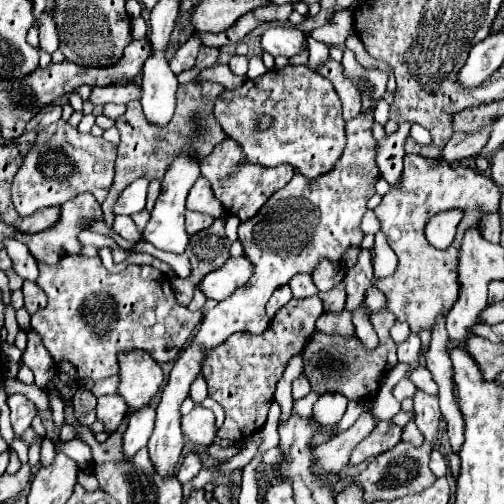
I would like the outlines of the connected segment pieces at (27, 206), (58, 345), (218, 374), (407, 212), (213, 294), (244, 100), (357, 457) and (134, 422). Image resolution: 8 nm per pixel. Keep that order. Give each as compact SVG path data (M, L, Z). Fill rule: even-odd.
M60 120L40 130L34 146L24 156L24 162L12 184L12 202L22 216L30 216L46 206L62 206L84 192L94 194L102 204L112 186L114 160L114 144L106 142L104 138L94 138L92 134L80 134L76 128Z
M66 256L54 266L38 264L40 276L38 286L48 296L48 306L42 312L32 314L32 328L42 336L46 350L58 366L58 372L66 374L70 380L100 380L116 374L118 360L116 354L124 348L142 348L152 354L160 364L172 362L182 352L188 336L196 330L202 320L200 312L190 312L180 306L174 298L168 276L152 266L128 266L124 272L110 274L100 258Z
M318 296L292 298L276 312L278 316L274 316L274 328L268 328L262 334L232 334L224 344L208 352L202 376L208 384L208 396L214 398L226 412L226 420L218 430L220 438L242 440L264 426L268 408L274 400L276 382L282 378L288 360L302 352L308 336L314 332L314 322L322 312L324 304Z
M418 154L404 156L404 172L400 188L392 188L374 208L378 220L382 222L382 232L390 248L398 256L398 268L392 276L378 280L376 288L384 292L388 310L400 322L408 322L412 332L420 332L422 328L432 328L436 316L440 312L448 314L448 308L456 302L460 284L456 280L458 272L458 250L460 250L460 236L468 224L480 222L486 212L498 212L500 206L500 190L498 186L484 176L482 172L462 166L462 164L448 164L434 158L424 158ZM448 208L462 208L464 218L458 224L456 238L446 250L436 250L428 244L424 236L426 222L438 214L440 210Z
M244 256L236 260L230 258L222 268L204 276L198 288L206 298L220 302L220 300L226 300L236 290L236 286L244 284L244 280L248 280L250 274L252 274L252 264L248 258Z
M308 66L274 68L260 78L246 80L236 90L224 90L214 102L214 116L226 136L240 144L246 162L260 166L292 164L306 178L330 172L346 148L342 102L332 82ZM260 116L270 116L272 126L256 130Z
M388 420L378 422L376 428L354 448L348 466L358 466L364 460L394 448L400 442L400 434L402 434L400 426L392 426Z
M144 406L130 414L128 430L124 434L124 454L126 456L132 458L134 452L138 452L140 448L148 444L148 438L154 430L154 416L156 416L154 406Z

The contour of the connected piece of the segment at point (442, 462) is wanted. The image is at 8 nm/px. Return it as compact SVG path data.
M438 448L432 452L430 468L432 468L432 472L436 474L436 478L440 478L440 476L446 476L446 474L448 474L448 462L446 462L444 454L442 454Z

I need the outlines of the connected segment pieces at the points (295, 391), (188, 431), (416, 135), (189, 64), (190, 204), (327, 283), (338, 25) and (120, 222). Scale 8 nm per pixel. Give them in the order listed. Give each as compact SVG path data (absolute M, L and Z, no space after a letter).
M300 376L300 378L296 378L294 384L292 384L292 398L294 398L294 400L304 398L310 390L312 390L312 388L310 388L310 384L308 384L308 378L306 378L306 376Z
M194 406L194 410L182 416L182 432L188 440L192 440L198 448L206 448L214 440L214 414L204 406Z
M414 124L414 126L412 126L412 130L409 132L409 135L414 138L420 146L430 146L430 144L432 144L430 132L428 132L424 126L420 126L420 124Z
M190 38L186 44L182 44L178 48L178 52L174 54L174 58L170 60L170 70L178 76L180 72L184 70L190 70L194 68L196 64L196 54L198 54L198 48L200 48L200 38Z
M204 178L200 182L196 182L188 194L188 202L186 202L186 208L188 210L196 210L196 212L204 212L204 214L210 214L214 220L216 218L222 218L226 212L224 212L224 206L220 204L220 200L216 200L212 196L212 189L209 182L206 182Z
M328 260L320 262L320 268L316 268L316 272L312 274L320 292L332 290L342 280L342 276L344 276L344 270L338 264L332 264Z
M340 10L338 14L334 14L334 20L326 22L324 26L316 28L310 32L312 38L328 44L328 46L344 46L346 38L354 32L354 20L352 20L352 12L348 10Z
M116 216L114 232L120 234L124 240L134 242L134 244L142 240L142 232L136 228L136 224L134 224L134 220L130 216Z

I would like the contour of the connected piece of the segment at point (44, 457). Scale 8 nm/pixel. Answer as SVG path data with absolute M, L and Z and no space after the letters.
M44 440L42 452L40 452L40 466L50 466L54 462L54 456L56 456L56 452L54 452L52 440Z

